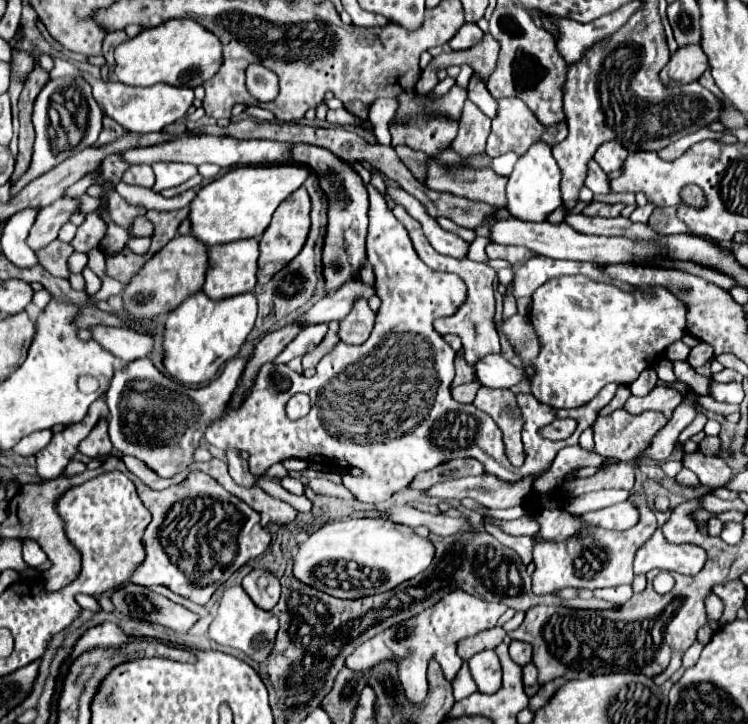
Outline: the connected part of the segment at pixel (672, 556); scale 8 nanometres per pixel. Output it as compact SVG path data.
M658 527L654 535L636 551L634 573L648 573L652 569L676 571L682 575L696 575L707 559L704 549L690 543L666 543L662 529Z

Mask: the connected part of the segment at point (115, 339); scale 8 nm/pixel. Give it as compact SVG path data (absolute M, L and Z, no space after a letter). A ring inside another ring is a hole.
M94 325L90 327L92 339L98 339L102 347L106 347L112 355L118 355L120 359L134 361L140 357L146 357L152 351L152 339L122 327L106 327L106 325Z

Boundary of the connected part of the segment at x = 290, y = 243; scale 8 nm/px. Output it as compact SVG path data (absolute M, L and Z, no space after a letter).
M300 187L298 191L294 191L294 195L290 195L278 205L278 211L274 213L270 227L260 237L260 245L258 245L260 257L258 257L258 275L256 275L258 285L268 283L276 271L286 267L286 263L290 263L300 253L308 237L308 227L310 227L310 197Z

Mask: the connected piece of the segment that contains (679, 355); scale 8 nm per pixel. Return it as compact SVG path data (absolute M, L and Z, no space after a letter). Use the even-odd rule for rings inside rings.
M681 340L673 343L664 351L664 357L670 361L686 360L691 348Z

